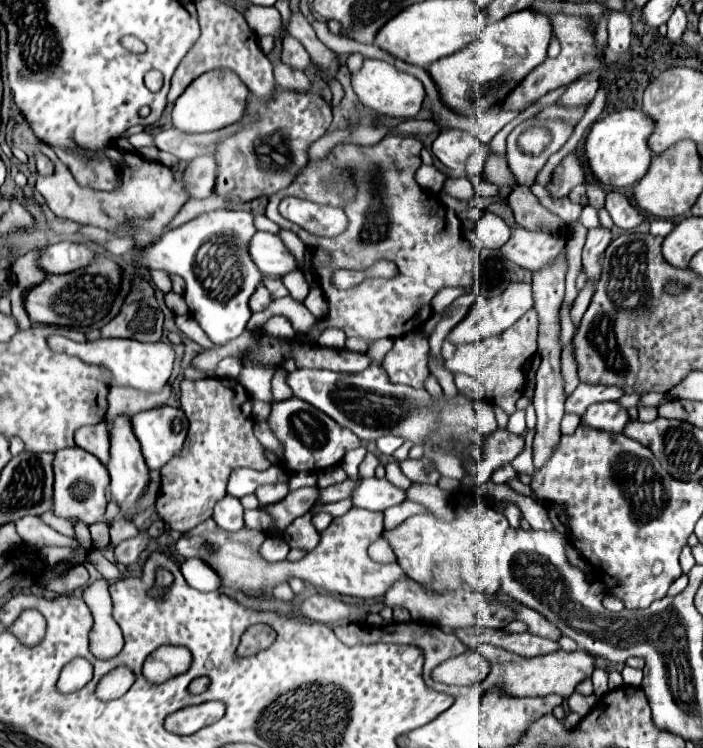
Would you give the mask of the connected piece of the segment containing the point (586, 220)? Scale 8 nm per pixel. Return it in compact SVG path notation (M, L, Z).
M591 206L583 208L579 217L579 222L581 222L587 229L595 228L601 225L596 209Z

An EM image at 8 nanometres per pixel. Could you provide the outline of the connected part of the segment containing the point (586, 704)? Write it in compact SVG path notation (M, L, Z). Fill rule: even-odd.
M574 691L574 693L568 697L570 711L578 713L580 717L588 715L588 711L596 705L596 701L598 701L598 697L596 697L596 695L588 695L588 697L584 697L584 695L580 695L578 691Z

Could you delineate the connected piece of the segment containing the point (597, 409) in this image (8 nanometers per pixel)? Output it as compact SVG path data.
M614 401L606 403L596 403L588 407L588 411L580 417L582 425L588 425L598 431L608 431L608 433L620 433L624 425L628 423L628 413L624 407L620 407Z

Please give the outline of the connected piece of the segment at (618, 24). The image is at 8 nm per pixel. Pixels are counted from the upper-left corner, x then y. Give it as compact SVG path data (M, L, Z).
M612 11L608 17L608 47L612 53L620 55L630 47L630 33L632 33L632 21L628 15L620 11Z

